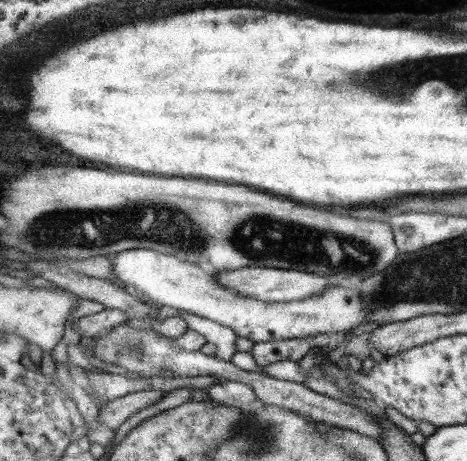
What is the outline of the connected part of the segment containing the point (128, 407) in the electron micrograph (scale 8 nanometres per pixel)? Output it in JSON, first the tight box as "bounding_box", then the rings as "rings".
{"bounding_box":[97,389,167,432],"rings":[[[151,389],[131,392],[122,397],[111,399],[105,406],[99,408],[97,421],[116,432],[129,416],[137,414],[137,410],[143,410],[143,408],[159,402],[165,394],[167,391]]]}

